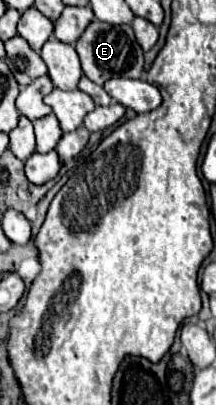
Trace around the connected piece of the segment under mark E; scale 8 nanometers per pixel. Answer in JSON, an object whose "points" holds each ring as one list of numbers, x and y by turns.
{"points":[[92,20,88,28,82,32,82,36,76,42,76,52,82,62,82,72,86,78,90,78,94,84,102,86,108,78,122,76,122,78,140,78,142,76,142,66,144,66,144,56,142,48,134,38,134,30,128,24,122,26,112,26,106,22]]}

